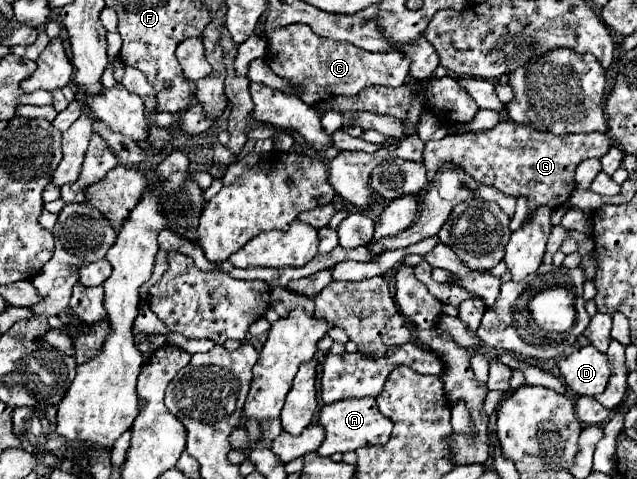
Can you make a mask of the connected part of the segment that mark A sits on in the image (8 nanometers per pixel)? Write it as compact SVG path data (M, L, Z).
M348 398L340 400L336 404L328 404L320 410L318 424L324 428L326 438L316 450L318 456L332 456L336 452L350 452L358 450L362 446L374 446L374 444L386 444L392 432L392 422L380 414L374 398Z

